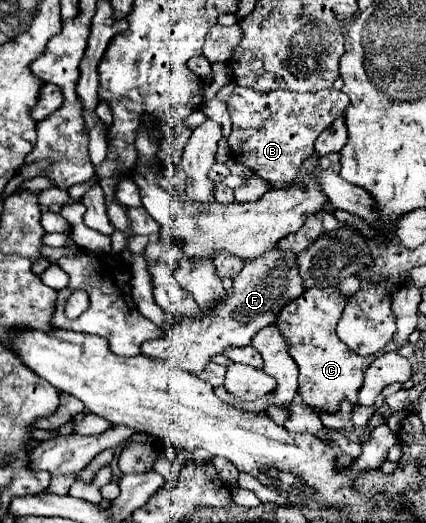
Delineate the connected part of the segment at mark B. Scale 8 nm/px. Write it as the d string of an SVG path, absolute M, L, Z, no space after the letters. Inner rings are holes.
M237 86L229 98L229 112L233 122L233 132L229 136L229 148L233 160L239 164L251 168L259 178L267 180L269 184L275 182L293 182L299 174L305 160L315 156L315 138L339 116L343 116L345 108L349 104L349 98L341 90L319 90L311 94L299 94L299 92L287 92L287 90L275 90L275 92L255 92L243 86Z

